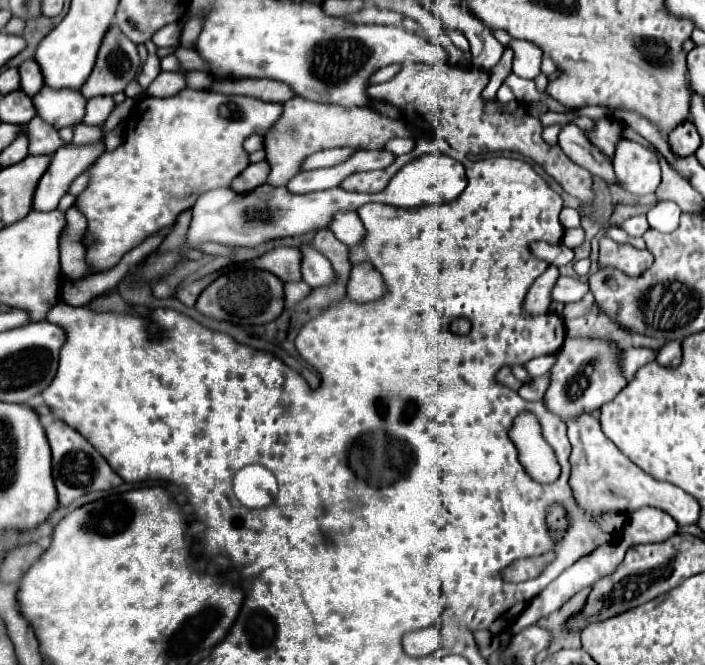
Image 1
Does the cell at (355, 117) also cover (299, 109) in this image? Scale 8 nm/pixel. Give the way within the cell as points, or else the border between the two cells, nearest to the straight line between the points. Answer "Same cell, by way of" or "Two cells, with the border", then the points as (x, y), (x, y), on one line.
Same cell, by way of (354, 127)

